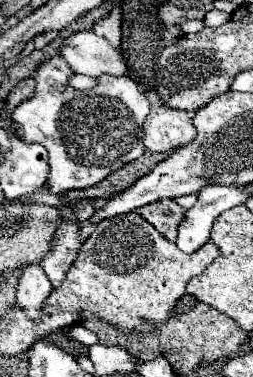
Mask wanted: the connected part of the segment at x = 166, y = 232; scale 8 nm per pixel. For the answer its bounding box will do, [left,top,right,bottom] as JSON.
[136,200,184,242]

